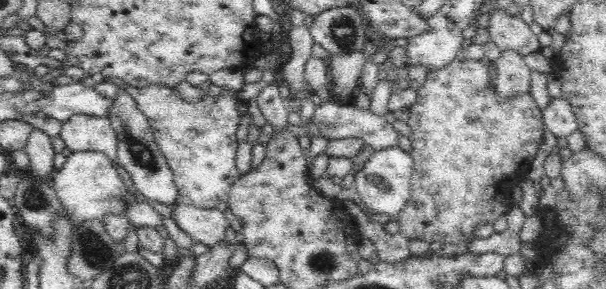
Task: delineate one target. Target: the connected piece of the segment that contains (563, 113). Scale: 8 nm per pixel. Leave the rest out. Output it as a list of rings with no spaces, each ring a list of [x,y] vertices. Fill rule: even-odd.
[[[561,96],[550,103],[543,110],[545,127],[552,131],[556,137],[568,137],[579,129],[576,114],[572,111],[570,103]]]

